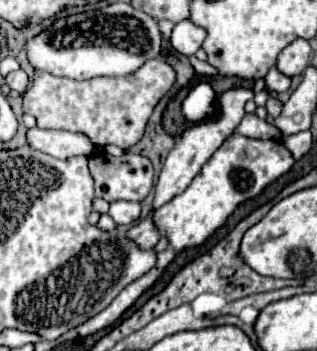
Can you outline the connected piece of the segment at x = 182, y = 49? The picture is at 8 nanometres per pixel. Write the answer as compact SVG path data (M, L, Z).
M183 20L183 22L177 22L173 28L171 46L183 56L191 56L201 48L205 36L207 36L205 28L195 26L191 20Z

